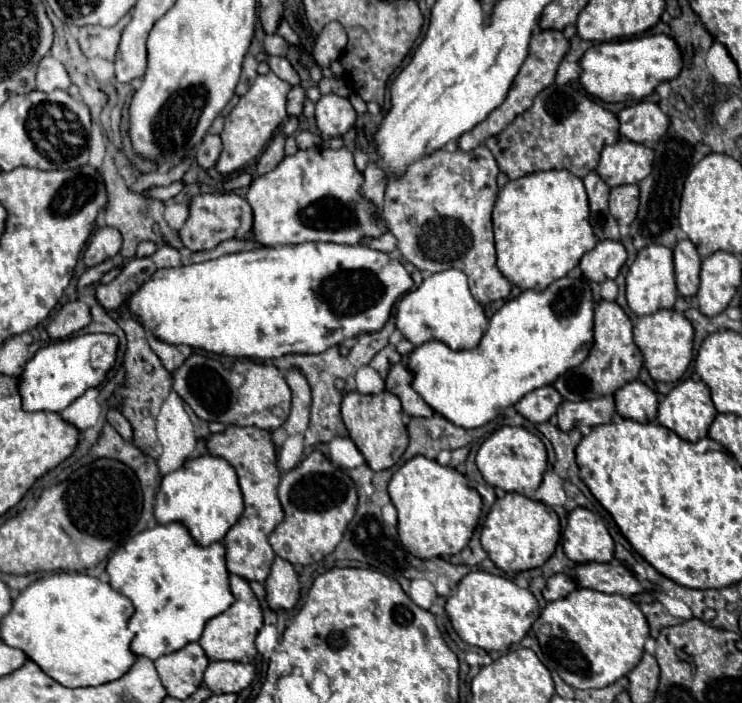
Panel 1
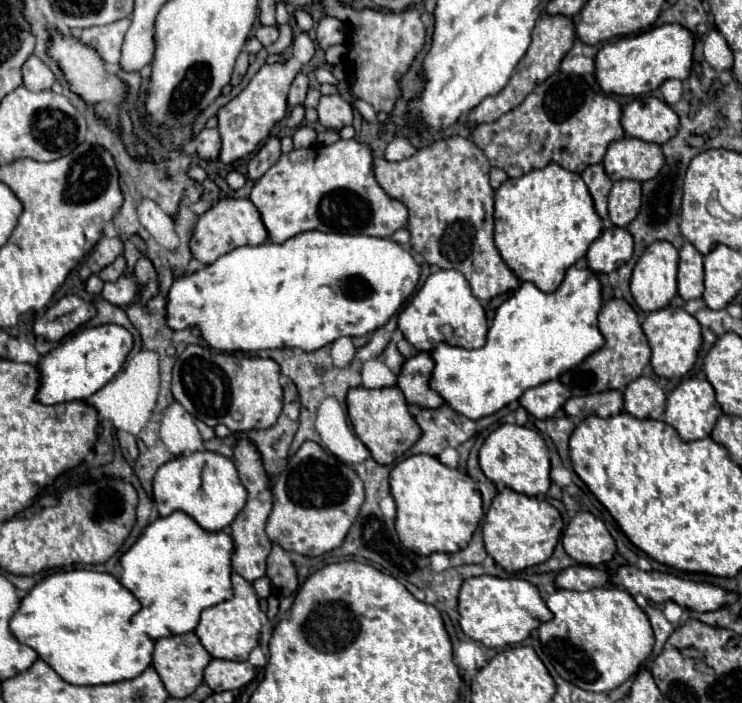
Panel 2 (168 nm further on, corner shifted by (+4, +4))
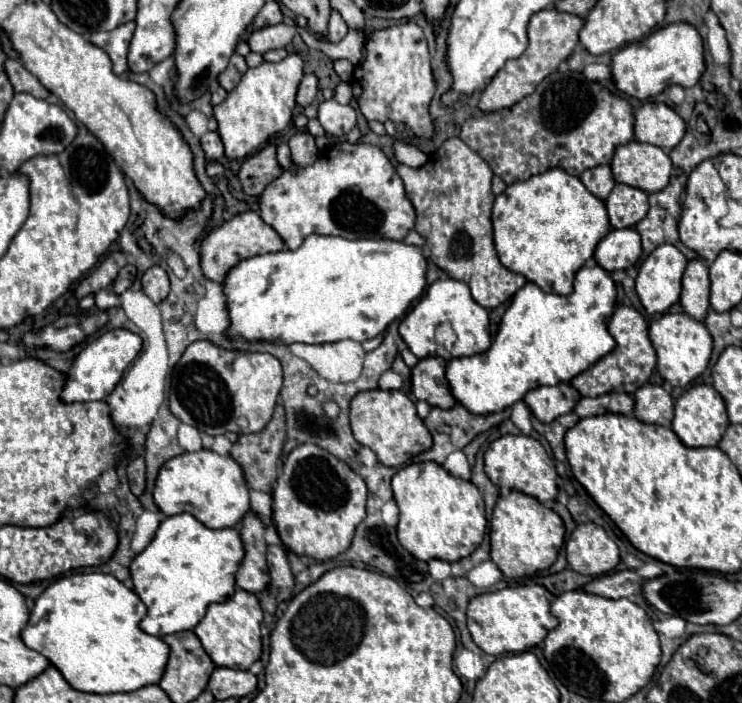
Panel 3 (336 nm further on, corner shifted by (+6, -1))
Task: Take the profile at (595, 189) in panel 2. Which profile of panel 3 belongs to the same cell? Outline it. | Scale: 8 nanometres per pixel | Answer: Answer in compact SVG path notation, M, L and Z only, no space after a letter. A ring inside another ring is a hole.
M599 165L599 167L587 169L579 179L599 199L607 199L607 195L611 193L611 189L615 185L615 179L613 179L609 165Z

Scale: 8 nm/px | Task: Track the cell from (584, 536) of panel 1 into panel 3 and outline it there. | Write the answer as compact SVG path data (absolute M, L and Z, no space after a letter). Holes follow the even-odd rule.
M581 523L571 533L567 545L567 561L573 571L581 575L599 577L619 565L619 547L595 523Z

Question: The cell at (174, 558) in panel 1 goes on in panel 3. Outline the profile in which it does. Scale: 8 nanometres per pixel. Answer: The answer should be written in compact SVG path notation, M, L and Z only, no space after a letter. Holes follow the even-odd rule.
M179 513L179 515L167 517L159 525L147 549L139 553L131 563L131 577L135 583L135 593L147 605L147 617L141 621L141 629L155 637L165 637L177 631L195 629L195 625L205 617L209 603L213 601L223 603L231 599L235 591L235 573L243 557L245 557L243 541L241 541L241 535L233 527L209 529L201 525L201 521L197 521L191 513Z

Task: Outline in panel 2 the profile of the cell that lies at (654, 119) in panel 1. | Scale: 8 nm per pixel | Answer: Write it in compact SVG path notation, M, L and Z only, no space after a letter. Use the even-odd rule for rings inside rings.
M641 96L623 108L621 126L627 136L663 144L675 134L679 118L663 100L655 96Z

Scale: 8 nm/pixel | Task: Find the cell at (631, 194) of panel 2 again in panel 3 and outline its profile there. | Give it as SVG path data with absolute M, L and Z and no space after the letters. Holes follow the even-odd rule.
M617 183L613 187L611 195L605 199L605 205L609 211L611 227L615 227L615 229L633 227L649 211L647 193L637 187L629 187L629 185L621 185L621 183Z

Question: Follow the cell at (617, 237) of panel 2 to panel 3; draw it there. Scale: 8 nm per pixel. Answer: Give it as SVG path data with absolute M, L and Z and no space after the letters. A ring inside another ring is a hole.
M611 229L611 233L597 245L595 261L607 269L629 269L641 257L641 237L635 229Z

